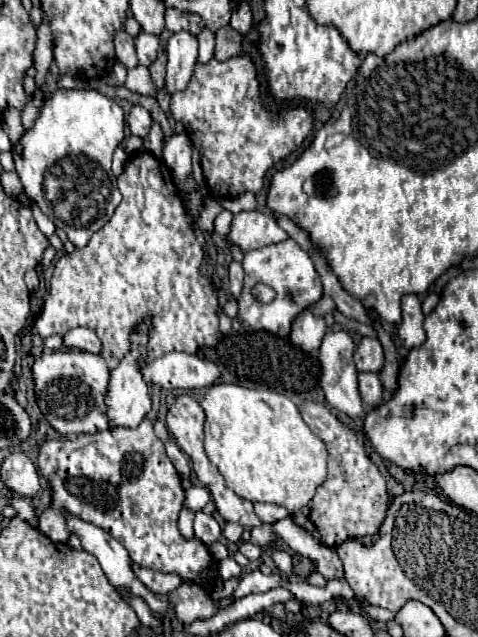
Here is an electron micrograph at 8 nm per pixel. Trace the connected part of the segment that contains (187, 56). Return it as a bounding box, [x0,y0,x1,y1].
[164,31,198,95]

